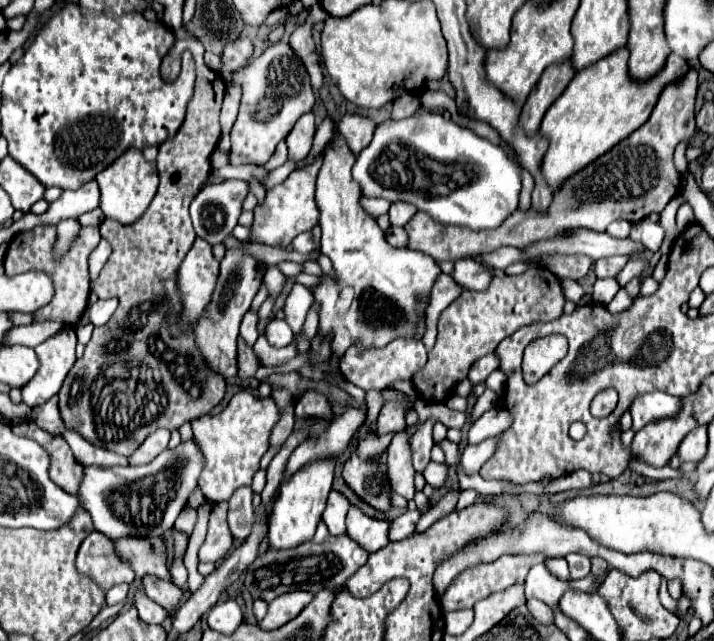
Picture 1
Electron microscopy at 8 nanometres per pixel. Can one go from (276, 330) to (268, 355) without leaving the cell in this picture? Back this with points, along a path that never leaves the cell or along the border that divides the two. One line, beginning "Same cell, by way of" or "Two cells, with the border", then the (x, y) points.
Two cells, with the border (265, 333), (267, 341), (272, 346), (275, 346), (277, 349), (282, 349), (284, 346), (289, 346), (290, 342), (293, 340), (293, 335)

